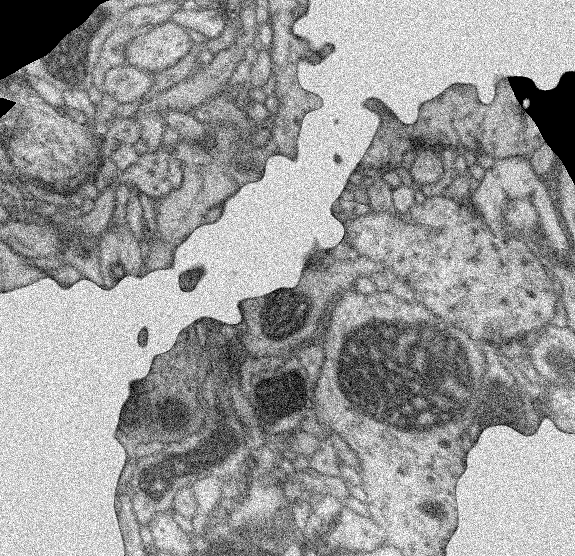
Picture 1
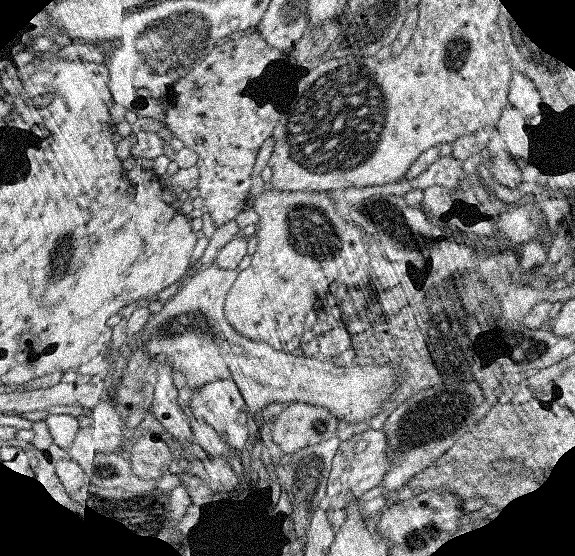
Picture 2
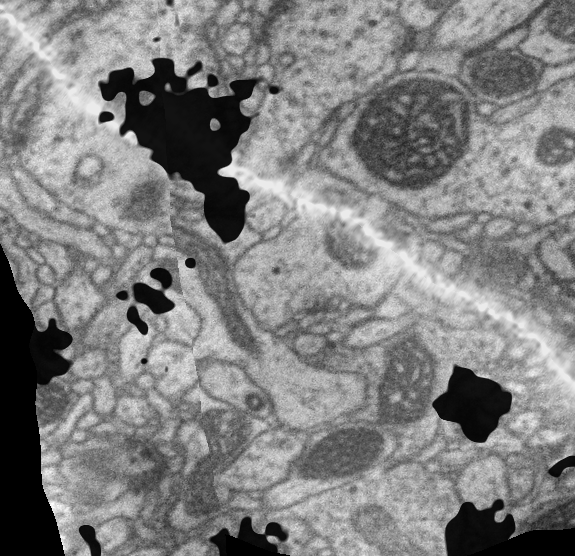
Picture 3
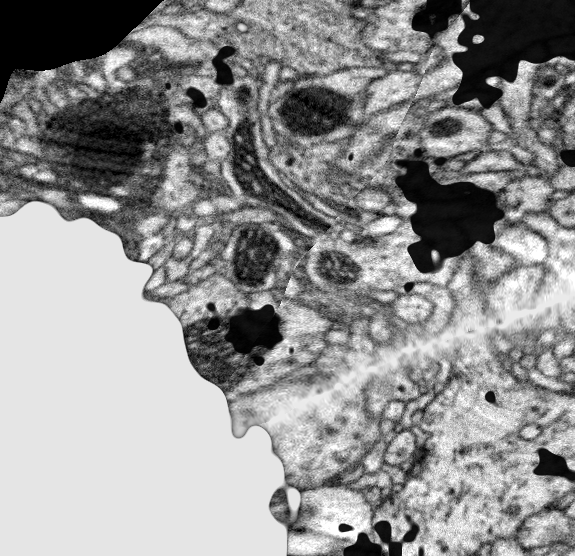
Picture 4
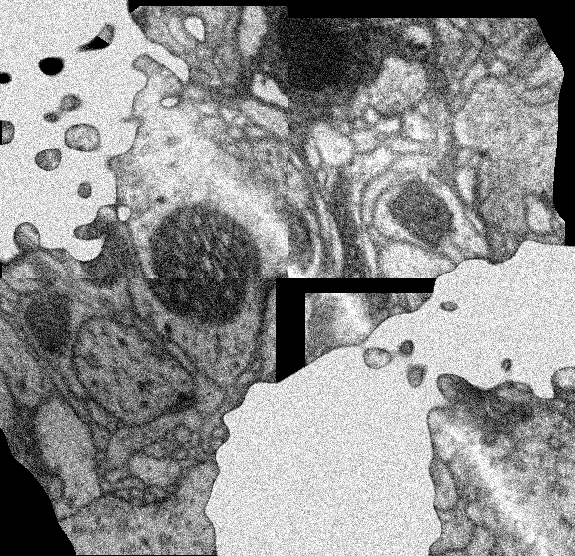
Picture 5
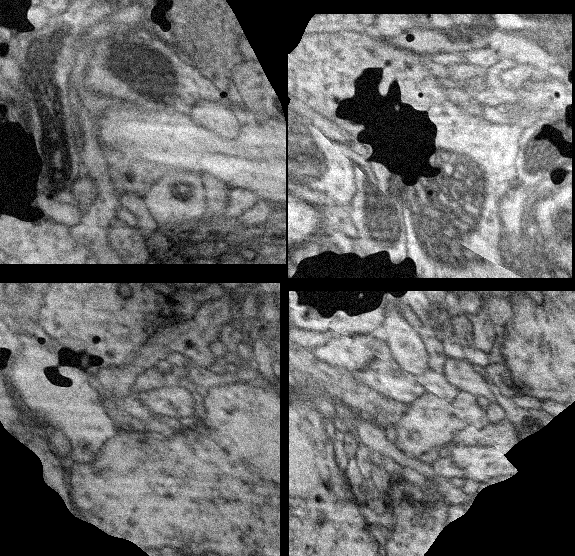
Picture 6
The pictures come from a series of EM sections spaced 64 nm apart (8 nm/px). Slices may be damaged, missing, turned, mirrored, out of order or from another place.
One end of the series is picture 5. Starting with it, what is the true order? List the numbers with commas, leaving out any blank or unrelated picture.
5, 6, 4, 1, 2, 3

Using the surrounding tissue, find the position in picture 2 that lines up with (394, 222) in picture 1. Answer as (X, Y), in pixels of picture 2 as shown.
(212, 181)

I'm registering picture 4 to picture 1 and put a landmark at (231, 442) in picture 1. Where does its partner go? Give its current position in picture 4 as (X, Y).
(247, 187)

